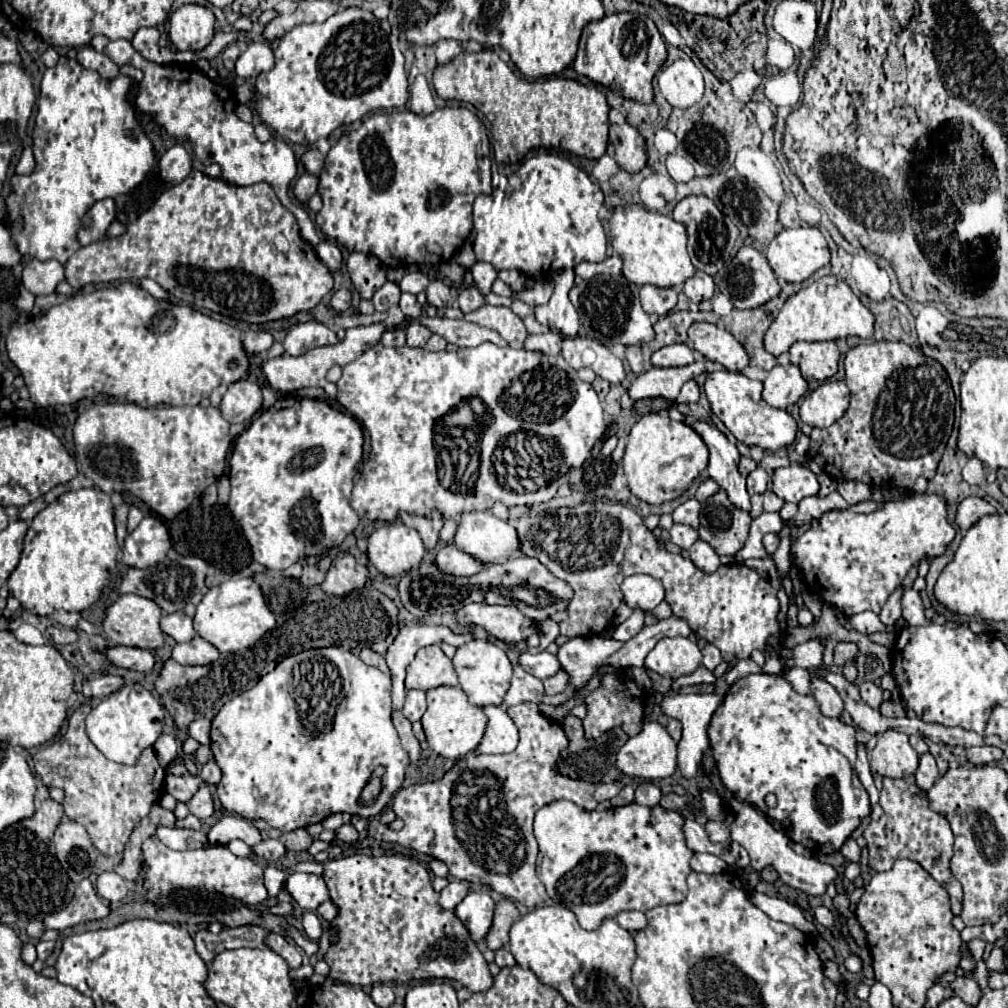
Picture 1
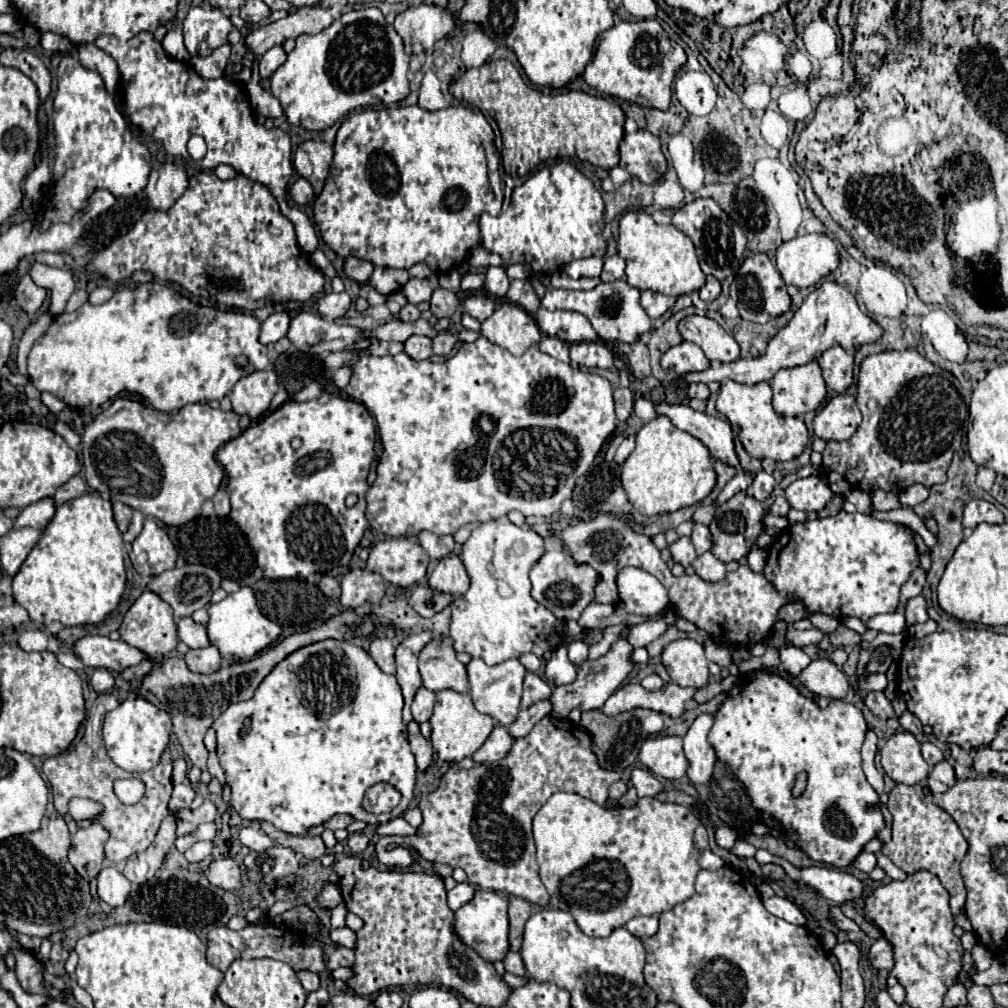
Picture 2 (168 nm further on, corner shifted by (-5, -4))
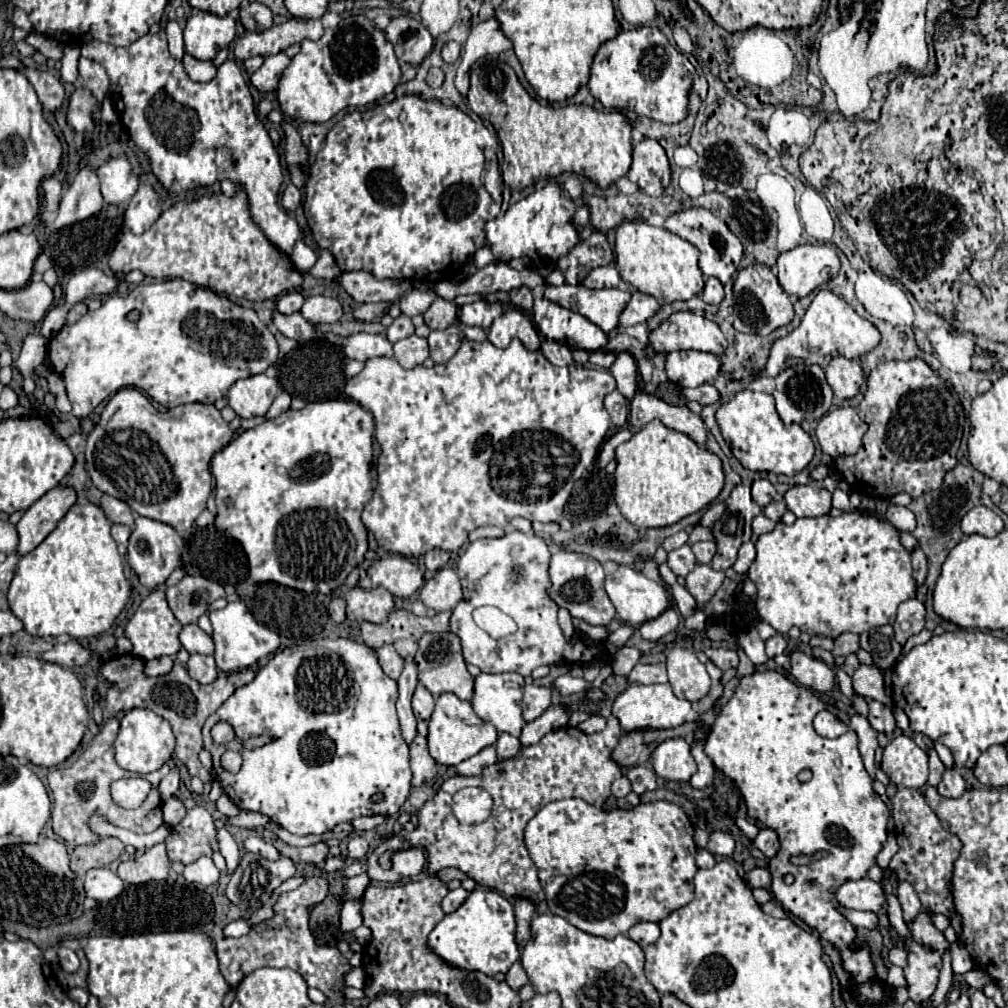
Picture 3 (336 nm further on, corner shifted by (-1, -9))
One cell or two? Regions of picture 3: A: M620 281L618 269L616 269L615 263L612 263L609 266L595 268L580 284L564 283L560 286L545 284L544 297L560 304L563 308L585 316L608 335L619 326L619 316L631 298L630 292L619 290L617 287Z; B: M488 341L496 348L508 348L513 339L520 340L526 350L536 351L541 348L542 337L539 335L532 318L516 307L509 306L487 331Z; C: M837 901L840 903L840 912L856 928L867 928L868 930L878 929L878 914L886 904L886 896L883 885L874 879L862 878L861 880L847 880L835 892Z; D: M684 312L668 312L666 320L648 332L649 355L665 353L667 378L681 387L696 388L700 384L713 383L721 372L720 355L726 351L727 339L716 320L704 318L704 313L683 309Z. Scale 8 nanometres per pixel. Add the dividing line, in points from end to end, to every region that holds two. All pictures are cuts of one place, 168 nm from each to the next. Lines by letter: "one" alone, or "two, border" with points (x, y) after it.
A: two, border (581, 283), (592, 288), (616, 287)
B: one
C: two, border (841, 907), (859, 910), (876, 912)
D: two, border (666, 356), (671, 351), (680, 349), (698, 349), (710, 351), (718, 357)

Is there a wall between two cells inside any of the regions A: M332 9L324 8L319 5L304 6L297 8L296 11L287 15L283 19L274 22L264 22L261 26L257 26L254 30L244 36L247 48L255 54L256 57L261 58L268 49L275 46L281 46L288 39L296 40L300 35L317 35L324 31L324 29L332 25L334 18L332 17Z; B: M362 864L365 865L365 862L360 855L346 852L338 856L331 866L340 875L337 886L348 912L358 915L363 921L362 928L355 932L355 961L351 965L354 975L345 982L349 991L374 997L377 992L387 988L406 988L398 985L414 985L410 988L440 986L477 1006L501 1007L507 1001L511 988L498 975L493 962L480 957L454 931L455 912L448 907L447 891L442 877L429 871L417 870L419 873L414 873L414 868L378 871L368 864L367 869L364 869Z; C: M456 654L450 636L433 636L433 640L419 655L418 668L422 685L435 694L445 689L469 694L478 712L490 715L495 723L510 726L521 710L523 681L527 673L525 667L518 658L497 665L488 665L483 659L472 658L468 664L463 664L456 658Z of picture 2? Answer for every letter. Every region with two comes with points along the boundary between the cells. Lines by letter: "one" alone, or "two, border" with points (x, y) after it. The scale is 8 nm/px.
A: one
B: one
C: two, border (465, 664), (467, 679), (469, 693)

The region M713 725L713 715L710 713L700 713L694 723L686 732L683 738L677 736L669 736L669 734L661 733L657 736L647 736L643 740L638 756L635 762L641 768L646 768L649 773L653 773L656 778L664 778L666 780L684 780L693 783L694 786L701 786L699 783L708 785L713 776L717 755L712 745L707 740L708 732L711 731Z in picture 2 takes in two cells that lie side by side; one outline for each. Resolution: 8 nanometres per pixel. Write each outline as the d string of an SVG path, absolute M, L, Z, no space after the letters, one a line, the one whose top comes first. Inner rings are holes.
M700 713L694 723L683 737L683 753L688 760L686 770L686 781L694 786L701 786L699 783L708 785L713 776L717 755L712 745L707 740L708 732L713 725L713 715Z
M661 733L643 740L635 762L656 778L686 779L688 760L683 753L683 738Z

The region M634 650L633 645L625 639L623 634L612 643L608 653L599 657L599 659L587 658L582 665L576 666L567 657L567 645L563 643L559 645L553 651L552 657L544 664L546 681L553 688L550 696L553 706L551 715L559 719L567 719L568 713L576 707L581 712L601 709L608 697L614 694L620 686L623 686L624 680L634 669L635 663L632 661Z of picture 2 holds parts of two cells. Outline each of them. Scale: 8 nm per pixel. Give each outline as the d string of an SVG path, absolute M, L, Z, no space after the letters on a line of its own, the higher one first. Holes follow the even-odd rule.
M623 634L612 643L608 653L599 657L599 659L587 658L582 665L578 665L578 673L574 682L553 688L550 696L553 706L551 715L559 719L567 719L568 713L576 707L581 712L601 709L608 697L614 694L620 686L623 686L624 680L634 669L635 663L632 661L634 650L633 645L625 639Z
M563 643L553 651L552 657L544 664L544 675L551 688L574 682L577 673L577 666L568 659L567 645Z

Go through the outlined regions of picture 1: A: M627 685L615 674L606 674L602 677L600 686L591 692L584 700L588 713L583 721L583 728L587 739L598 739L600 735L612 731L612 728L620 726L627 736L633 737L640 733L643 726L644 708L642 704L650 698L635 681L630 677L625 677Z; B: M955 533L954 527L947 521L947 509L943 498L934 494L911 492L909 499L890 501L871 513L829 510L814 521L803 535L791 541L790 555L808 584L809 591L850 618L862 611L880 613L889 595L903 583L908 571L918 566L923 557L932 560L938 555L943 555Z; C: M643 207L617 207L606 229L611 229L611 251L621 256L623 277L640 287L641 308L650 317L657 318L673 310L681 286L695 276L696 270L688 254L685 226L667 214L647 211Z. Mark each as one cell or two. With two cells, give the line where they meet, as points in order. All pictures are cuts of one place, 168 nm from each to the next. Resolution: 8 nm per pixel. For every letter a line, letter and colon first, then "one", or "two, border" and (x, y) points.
A: one
B: one
C: two, border (640, 287), (643, 284), (652, 284), (659, 287), (677, 287), (679, 289)

